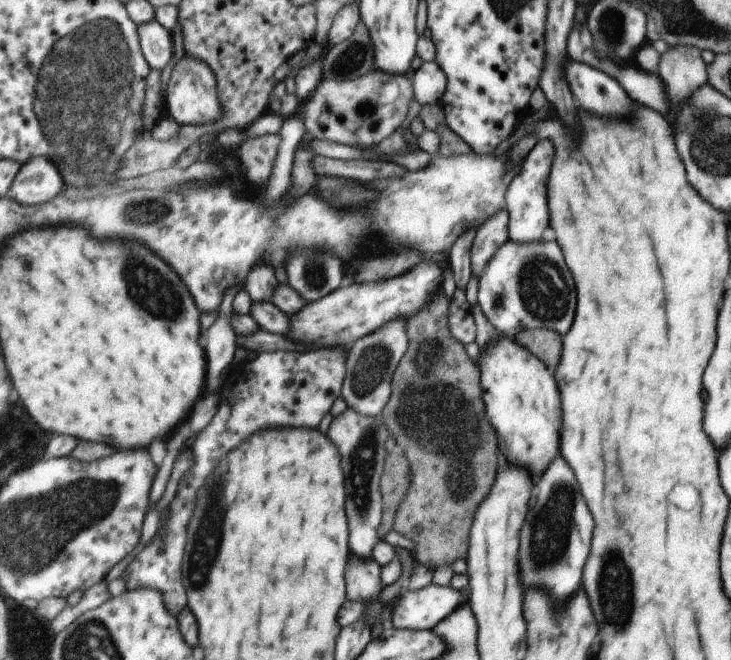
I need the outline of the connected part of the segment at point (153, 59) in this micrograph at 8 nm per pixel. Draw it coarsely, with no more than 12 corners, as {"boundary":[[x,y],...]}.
{"boundary":[[157,18],[138,25],[147,62],[162,72],[174,57]]}

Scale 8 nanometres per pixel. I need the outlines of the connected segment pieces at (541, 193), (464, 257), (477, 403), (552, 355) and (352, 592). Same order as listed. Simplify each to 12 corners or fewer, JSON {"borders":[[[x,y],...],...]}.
{"borders":[[[539,140],[505,192],[508,239],[538,241],[547,226],[553,148]],[[475,228],[455,240],[447,252],[455,286],[470,277],[470,246]],[[441,286],[406,321],[382,421],[413,462],[394,529],[465,560],[499,470]],[[525,329],[512,340],[555,366],[562,336],[551,329]],[[349,552],[347,601],[373,601],[383,584],[371,557]]]}

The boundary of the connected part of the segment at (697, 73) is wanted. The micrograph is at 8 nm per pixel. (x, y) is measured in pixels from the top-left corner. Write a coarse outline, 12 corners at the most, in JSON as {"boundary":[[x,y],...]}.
{"boundary":[[670,45],[656,71],[671,104],[706,82],[699,48]]}

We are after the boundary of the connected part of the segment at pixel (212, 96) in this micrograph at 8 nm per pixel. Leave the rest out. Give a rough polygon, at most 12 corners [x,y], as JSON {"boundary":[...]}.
{"boundary":[[187,55],[166,88],[180,125],[221,121],[227,108],[214,69]]}

